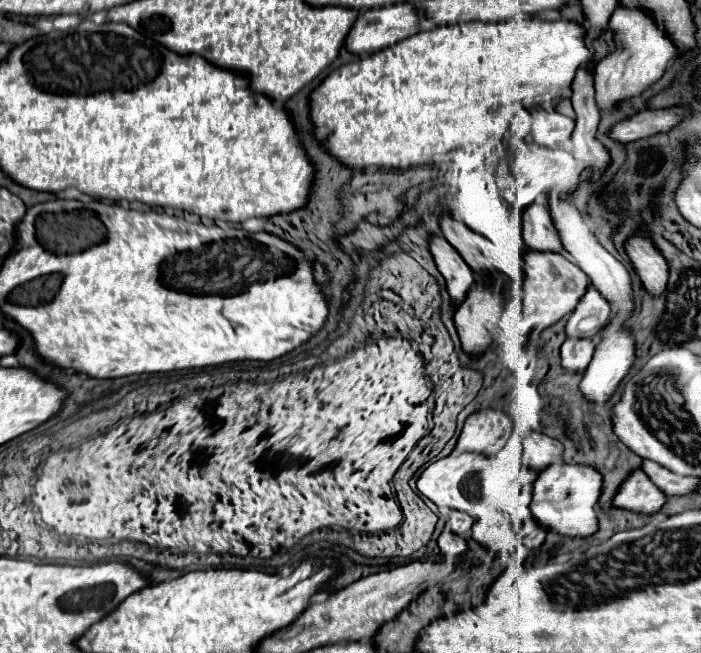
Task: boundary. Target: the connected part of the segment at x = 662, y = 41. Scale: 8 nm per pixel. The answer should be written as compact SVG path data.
M617 6L609 20L609 40L615 42L617 48L611 52L611 56L605 56L595 66L595 98L601 112L613 108L615 100L633 98L655 80L659 80L669 60L677 54L677 44L669 40L669 34L665 28L661 28L657 18L653 18L653 14L643 8Z

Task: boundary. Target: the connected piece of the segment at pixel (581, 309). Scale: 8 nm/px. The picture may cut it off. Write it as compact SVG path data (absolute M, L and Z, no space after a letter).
M591 284L587 288L587 294L579 300L575 312L571 314L565 326L565 334L569 338L593 338L605 326L609 314L609 302Z

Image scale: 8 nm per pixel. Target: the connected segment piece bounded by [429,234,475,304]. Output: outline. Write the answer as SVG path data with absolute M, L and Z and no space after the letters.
M441 234L429 236L429 252L447 282L447 290L453 302L461 304L465 300L469 286L473 286L475 282L473 270L467 266L467 262L459 256L459 252Z

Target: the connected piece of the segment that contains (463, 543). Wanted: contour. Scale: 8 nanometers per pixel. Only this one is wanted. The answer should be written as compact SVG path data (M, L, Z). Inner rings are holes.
M449 528L443 530L443 534L439 536L439 548L441 548L441 554L443 558L447 560L453 560L453 558L461 558L465 552L467 552L467 540L463 540L461 536L453 534Z

